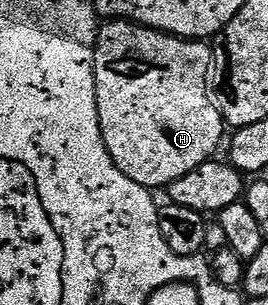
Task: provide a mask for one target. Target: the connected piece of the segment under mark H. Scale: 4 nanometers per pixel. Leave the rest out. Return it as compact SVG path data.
M113 19L105 22L96 32L96 104L98 105L98 117L100 128L106 149L110 157L116 162L116 167L126 173L138 185L149 189L167 189L178 177L186 177L194 169L209 162L220 143L220 138L226 132L226 124L223 115L220 114L219 106L212 104L212 95L208 92L208 70L214 67L214 51L207 42L195 39L181 39L178 35L165 35L163 31L156 31L153 27L144 27L140 23L130 23L126 19Z

